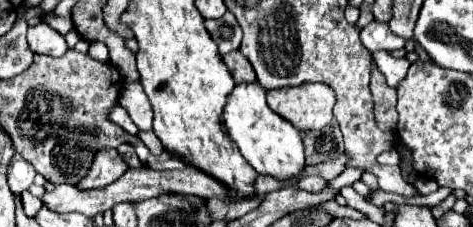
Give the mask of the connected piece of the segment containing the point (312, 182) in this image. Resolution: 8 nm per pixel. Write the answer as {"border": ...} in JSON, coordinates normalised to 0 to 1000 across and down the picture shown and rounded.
{"border":[[[653,771],[653,780],[636,780],[636,797],[628,806],[636,833],[645,833],[645,841],[679,841],[687,815],[691,815],[691,797],[683,789],[683,780],[674,780],[674,771]]]}

